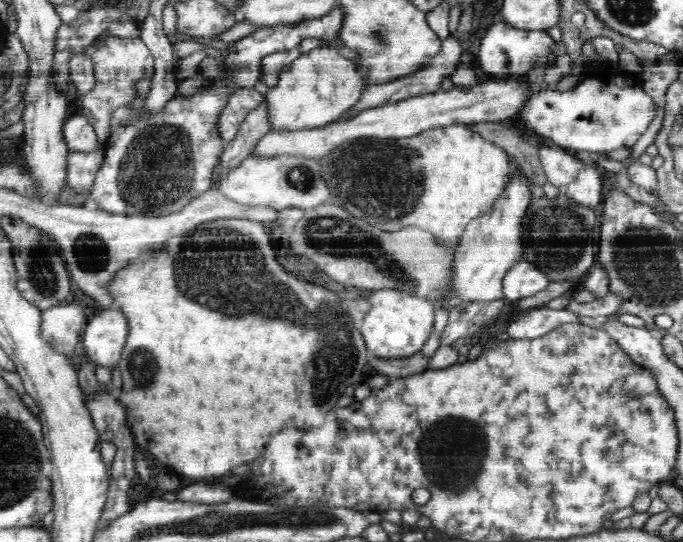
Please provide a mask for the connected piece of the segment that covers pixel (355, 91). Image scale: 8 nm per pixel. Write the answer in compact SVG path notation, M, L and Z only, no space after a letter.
M319 47L287 65L280 73L276 86L265 96L268 104L268 123L274 131L297 131L323 127L340 120L352 110L368 86L352 60L340 56L333 47Z

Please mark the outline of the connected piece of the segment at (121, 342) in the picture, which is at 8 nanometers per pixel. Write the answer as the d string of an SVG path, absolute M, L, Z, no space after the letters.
M107 309L87 321L79 350L96 366L111 369L120 362L127 339L127 320L118 310Z

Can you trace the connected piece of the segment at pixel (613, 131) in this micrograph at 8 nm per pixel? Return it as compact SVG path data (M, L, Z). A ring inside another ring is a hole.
M586 76L572 88L559 87L557 89L540 90L530 103L523 107L521 120L526 123L534 134L543 136L547 143L563 149L584 150L590 152L612 152L618 148L631 148L646 132L652 120L656 118L656 104L640 85L619 81L604 84L593 82Z

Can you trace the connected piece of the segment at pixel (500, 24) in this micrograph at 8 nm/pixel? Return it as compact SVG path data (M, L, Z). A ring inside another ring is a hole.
M498 18L494 24L488 26L480 42L478 54L478 60L482 65L480 68L494 78L521 76L527 74L531 70L532 63L546 56L554 45L555 41L546 31L514 29Z

